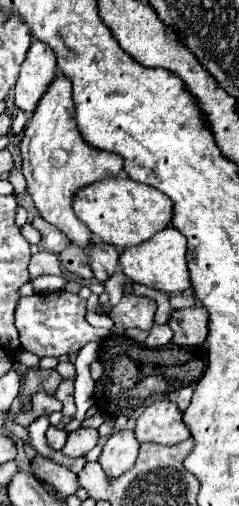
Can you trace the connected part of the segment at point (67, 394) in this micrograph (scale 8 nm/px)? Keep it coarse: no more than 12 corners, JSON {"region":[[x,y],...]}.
{"region":[[64,380],[54,396],[64,404],[64,420],[72,420],[74,382]]}

